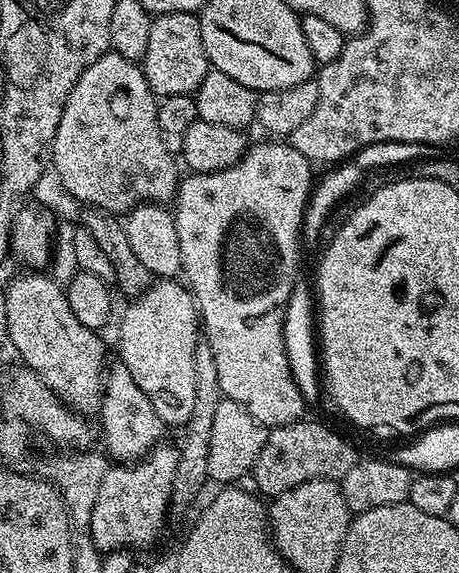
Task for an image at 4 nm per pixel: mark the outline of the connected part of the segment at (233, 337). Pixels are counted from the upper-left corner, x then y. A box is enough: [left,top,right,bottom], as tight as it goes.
[175,142,315,426]

